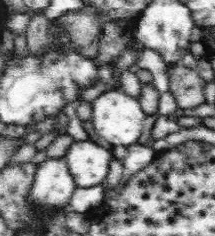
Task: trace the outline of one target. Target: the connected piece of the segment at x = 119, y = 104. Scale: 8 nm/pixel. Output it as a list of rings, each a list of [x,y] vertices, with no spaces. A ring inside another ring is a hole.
[[[121,89],[108,90],[91,103],[95,134],[114,147],[138,141],[147,114],[137,98],[128,96]]]

